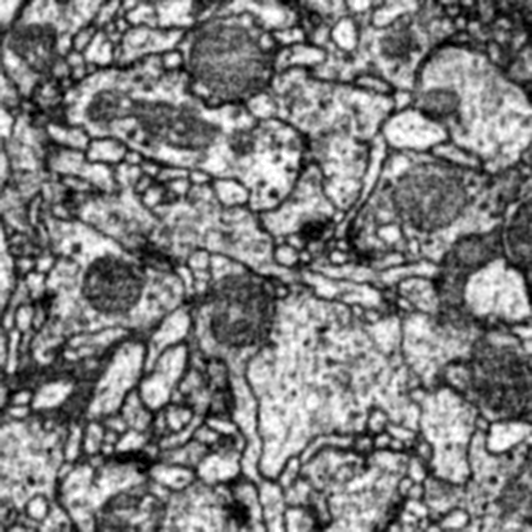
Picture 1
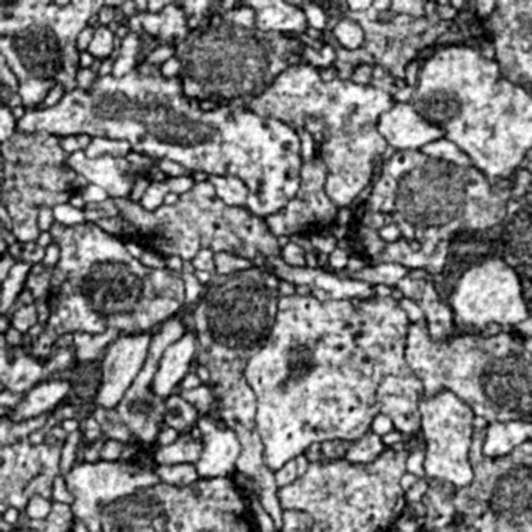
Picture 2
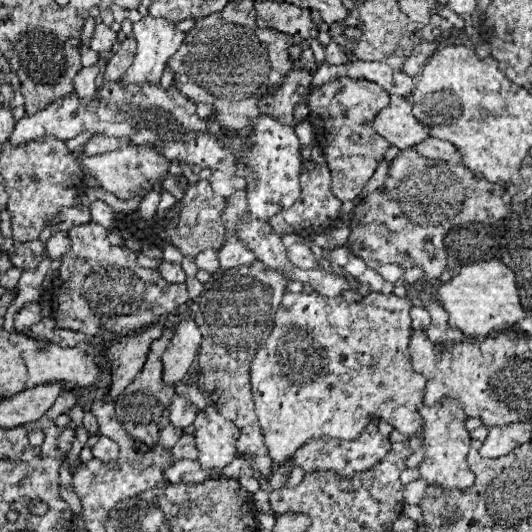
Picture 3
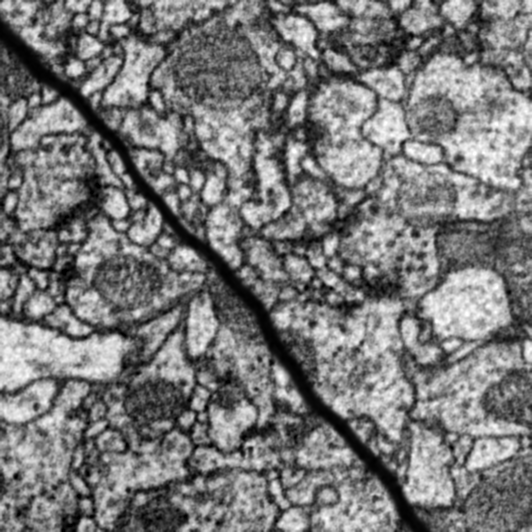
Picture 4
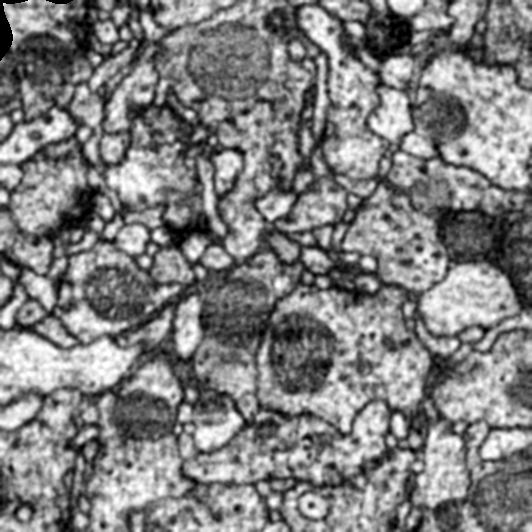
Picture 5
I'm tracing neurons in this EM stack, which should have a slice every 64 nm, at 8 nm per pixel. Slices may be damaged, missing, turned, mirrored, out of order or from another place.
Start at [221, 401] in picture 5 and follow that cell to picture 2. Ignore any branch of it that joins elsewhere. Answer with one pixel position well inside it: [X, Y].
[220, 445]

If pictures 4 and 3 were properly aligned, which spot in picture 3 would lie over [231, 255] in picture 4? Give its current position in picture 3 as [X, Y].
[245, 244]

